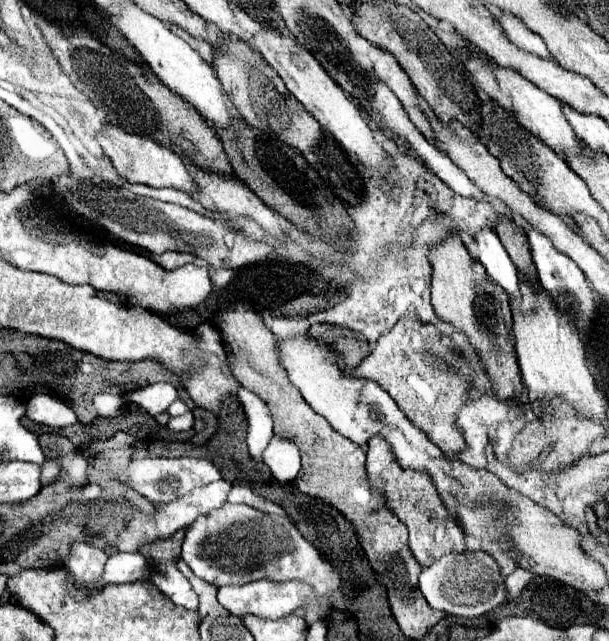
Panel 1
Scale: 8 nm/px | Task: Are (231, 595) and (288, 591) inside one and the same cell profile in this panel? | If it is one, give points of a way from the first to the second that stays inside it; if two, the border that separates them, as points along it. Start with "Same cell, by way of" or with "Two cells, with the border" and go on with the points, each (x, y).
Same cell, by way of (250, 590)

